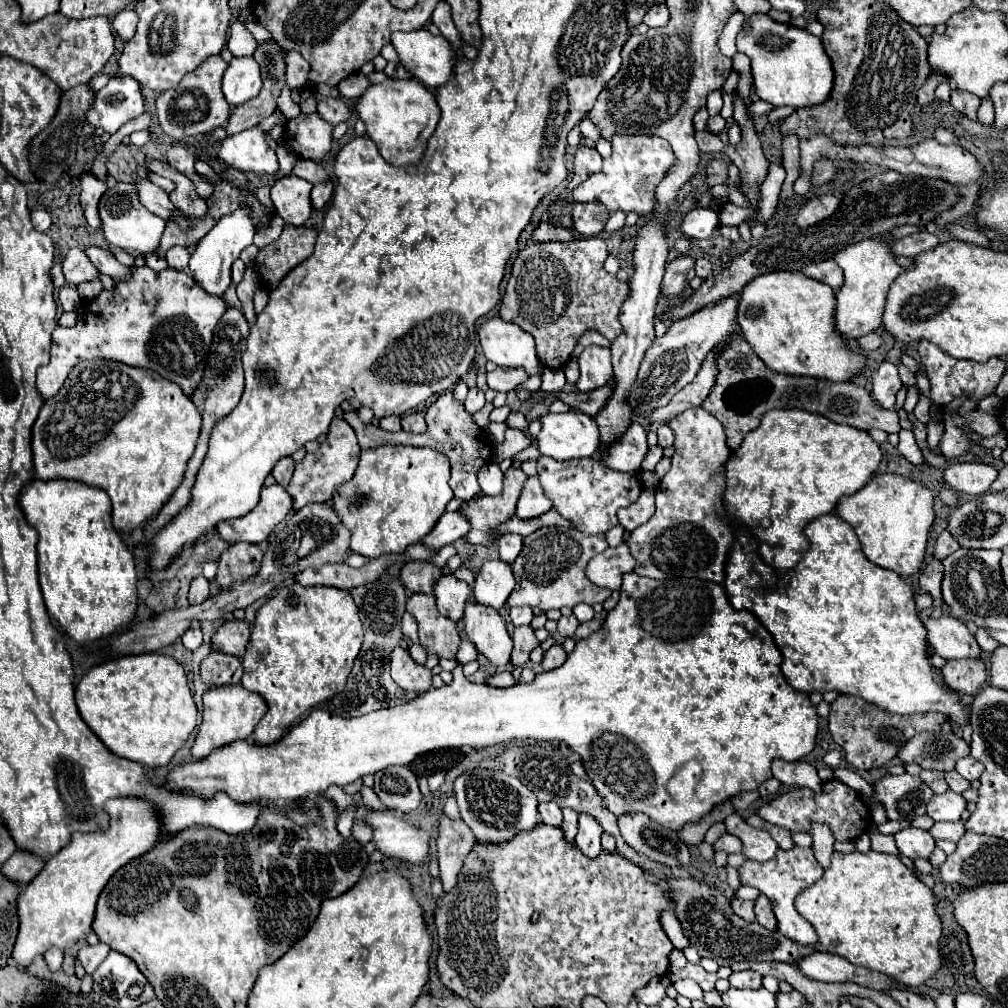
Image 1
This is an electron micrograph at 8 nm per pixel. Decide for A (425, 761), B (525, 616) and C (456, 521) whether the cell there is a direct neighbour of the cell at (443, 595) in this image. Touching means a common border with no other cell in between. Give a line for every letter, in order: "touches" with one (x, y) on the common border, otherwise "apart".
A: apart
B: apart
C: apart

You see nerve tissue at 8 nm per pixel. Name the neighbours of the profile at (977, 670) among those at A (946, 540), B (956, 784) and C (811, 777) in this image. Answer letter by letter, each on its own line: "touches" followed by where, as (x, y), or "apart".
A: apart
B: apart
C: apart

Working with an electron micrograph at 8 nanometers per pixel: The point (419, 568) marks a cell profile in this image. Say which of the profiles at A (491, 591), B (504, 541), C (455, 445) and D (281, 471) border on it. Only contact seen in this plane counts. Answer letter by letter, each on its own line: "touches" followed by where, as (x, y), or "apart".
A: apart
B: apart
C: apart
D: apart

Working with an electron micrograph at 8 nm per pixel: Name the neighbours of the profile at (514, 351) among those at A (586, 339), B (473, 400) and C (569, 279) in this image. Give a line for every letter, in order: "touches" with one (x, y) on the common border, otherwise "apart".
A: apart
B: apart
C: touches (525, 331)

